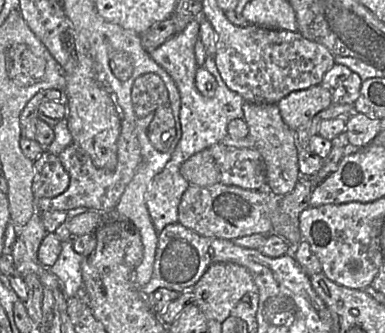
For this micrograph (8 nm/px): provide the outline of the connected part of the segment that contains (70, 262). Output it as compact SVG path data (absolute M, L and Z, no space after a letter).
M73 238L62 242L58 259L49 270L63 283L66 298L84 297L81 263L82 255L75 252Z

